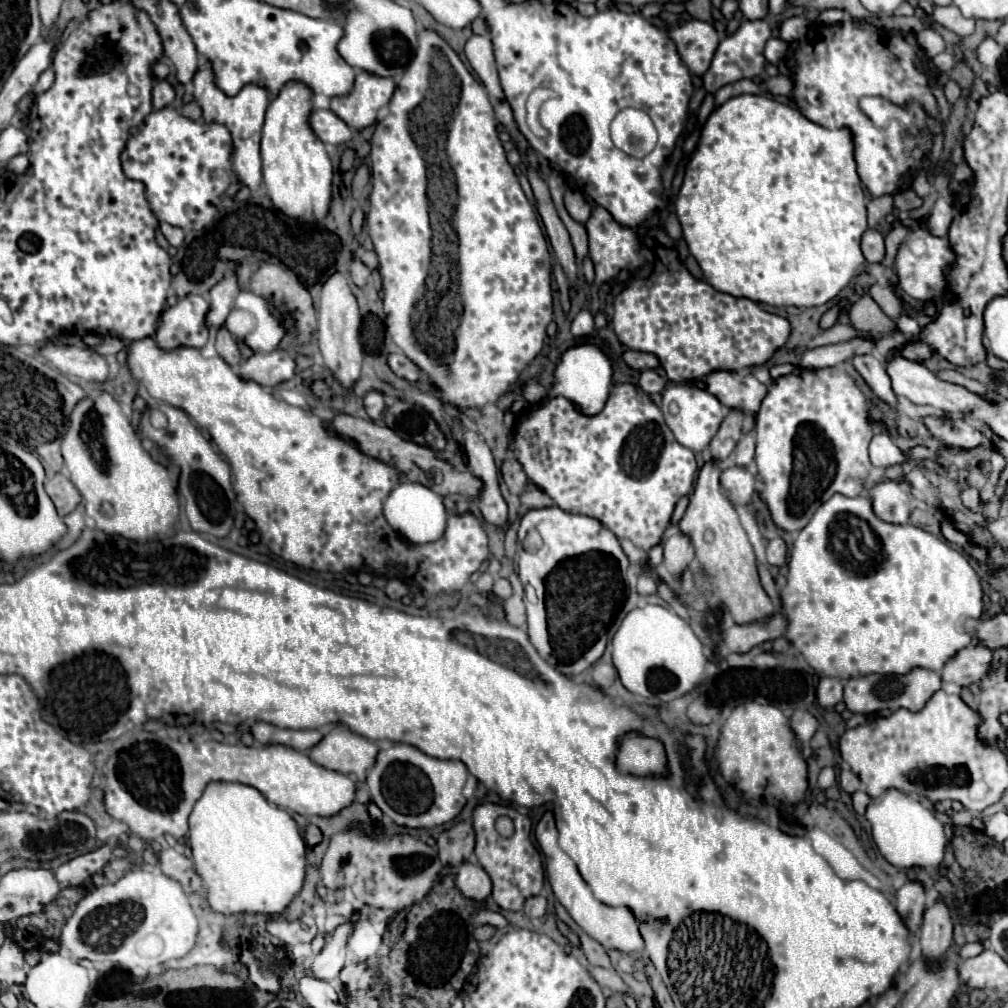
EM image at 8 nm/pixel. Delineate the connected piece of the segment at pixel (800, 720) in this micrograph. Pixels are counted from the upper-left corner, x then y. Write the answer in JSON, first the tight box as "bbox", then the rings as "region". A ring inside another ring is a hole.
{"bbox":[790,710,818,742],"region":[[[796,710],[790,718],[790,726],[800,742],[810,742],[810,738],[814,736],[814,732],[818,728],[818,720],[810,712]]]}

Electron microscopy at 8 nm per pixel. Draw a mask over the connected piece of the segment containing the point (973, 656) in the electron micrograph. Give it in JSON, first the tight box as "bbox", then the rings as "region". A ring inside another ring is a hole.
{"bbox":[942,646,992,686],"region":[[[966,646],[942,668],[942,680],[958,686],[970,686],[992,668],[992,650],[984,646]]]}

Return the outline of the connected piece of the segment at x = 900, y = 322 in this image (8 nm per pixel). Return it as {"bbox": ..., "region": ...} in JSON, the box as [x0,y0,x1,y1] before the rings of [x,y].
{"bbox":[896,314,920,336],"region":[[[900,314],[896,318],[896,332],[898,332],[896,336],[916,336],[920,332],[920,326],[912,316]]]}

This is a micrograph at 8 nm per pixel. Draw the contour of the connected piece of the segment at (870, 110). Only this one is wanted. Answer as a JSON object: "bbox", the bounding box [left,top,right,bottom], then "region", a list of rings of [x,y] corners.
{"bbox":[860,98,914,128],"region":[[[862,98],[860,100],[860,108],[862,112],[878,126],[878,128],[886,128],[890,124],[890,120],[900,120],[906,128],[914,126],[914,116],[910,112],[906,112],[904,108],[884,100],[884,98]]]}

